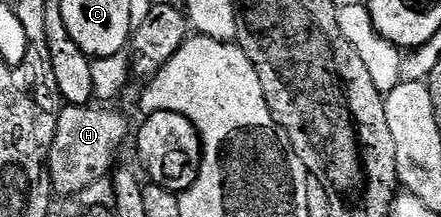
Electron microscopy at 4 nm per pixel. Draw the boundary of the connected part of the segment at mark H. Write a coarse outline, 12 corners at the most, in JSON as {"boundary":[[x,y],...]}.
{"boundary":[[110,107],[58,109],[51,191],[77,198],[116,167],[127,120]]}

